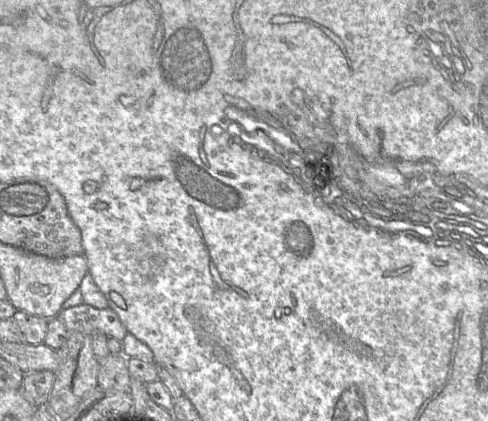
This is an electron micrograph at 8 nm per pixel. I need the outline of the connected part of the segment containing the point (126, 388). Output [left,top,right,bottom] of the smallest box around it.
[98,354,130,392]

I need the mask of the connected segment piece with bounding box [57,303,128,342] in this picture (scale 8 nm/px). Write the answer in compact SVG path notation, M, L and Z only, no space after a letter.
M85 303L62 309L57 318L63 322L67 331L91 335L93 331L99 330L120 342L128 332L112 309L98 309Z

